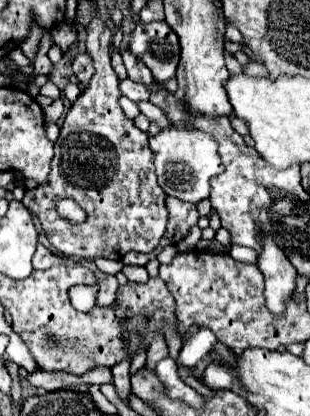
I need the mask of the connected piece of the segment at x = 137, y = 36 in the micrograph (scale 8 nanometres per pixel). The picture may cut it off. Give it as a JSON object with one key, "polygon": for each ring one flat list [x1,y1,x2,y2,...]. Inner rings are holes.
{"polygon":[[165,20,137,24,131,32,129,52,153,72,155,80,165,82,175,76,179,64,179,40]]}

